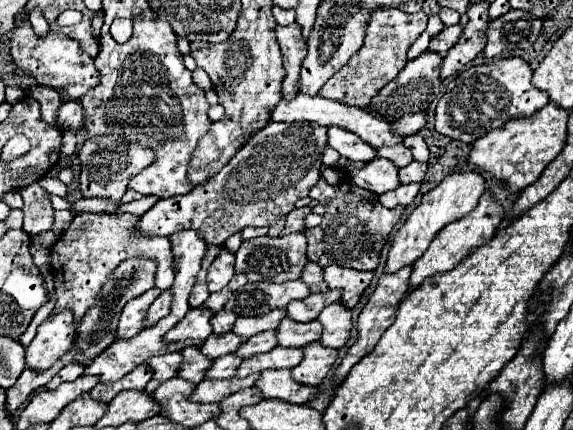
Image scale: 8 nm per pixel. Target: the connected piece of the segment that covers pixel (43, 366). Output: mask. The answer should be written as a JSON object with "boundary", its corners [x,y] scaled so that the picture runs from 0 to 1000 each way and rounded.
{"boundary":[[[106,726],[99,735],[86,735],[68,763],[58,795],[44,809],[47,851],[61,865],[75,865],[89,856],[99,837],[106,837],[131,791],[127,735],[120,726]]]}

